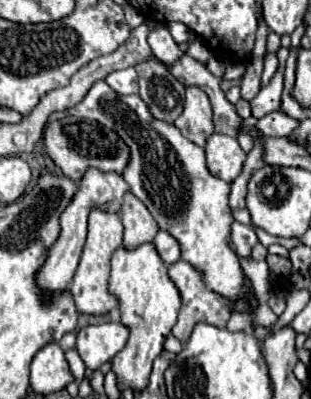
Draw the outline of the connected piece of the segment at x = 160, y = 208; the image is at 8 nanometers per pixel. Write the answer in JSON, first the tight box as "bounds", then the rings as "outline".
{"bounds":[46,81,245,299],"outline":[[[105,81],[93,83],[81,103],[73,109],[52,113],[46,124],[67,115],[93,119],[103,127],[113,129],[131,149],[131,159],[123,171],[123,179],[131,187],[131,193],[151,211],[159,229],[167,229],[179,241],[181,257],[195,265],[203,273],[205,285],[225,299],[237,299],[245,293],[241,287],[243,269],[239,267],[235,251],[227,245],[231,231],[229,225],[233,221],[227,205],[229,183],[211,175],[203,149],[191,143],[173,123],[155,119],[139,95],[119,95],[111,91]]]}

